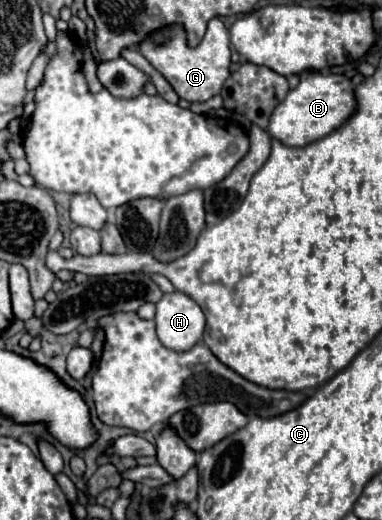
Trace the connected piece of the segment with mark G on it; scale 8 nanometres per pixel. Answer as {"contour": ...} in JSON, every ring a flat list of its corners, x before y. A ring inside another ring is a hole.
{"contour":[[214,17,208,21,206,35,196,47,188,45,186,29,182,23,172,23,164,25,152,33,146,35,144,41,138,43,138,51,152,61,154,69,164,75,164,79,172,85,172,89,180,95,180,99,188,99,192,103,196,101,206,101,214,95,220,93,222,83,230,75,230,39,228,39,228,29,226,25]]}

